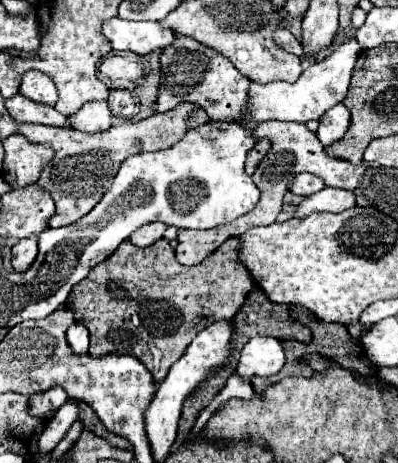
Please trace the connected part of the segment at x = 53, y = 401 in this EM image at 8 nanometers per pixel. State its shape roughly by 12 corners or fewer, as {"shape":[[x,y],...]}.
{"shape":[[60,386],[30,398],[30,414],[50,420],[68,400]]}

